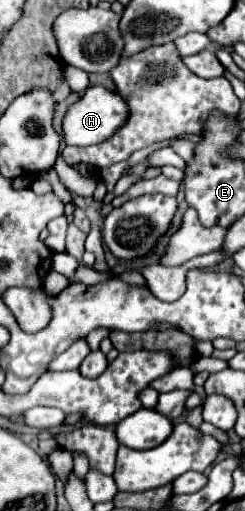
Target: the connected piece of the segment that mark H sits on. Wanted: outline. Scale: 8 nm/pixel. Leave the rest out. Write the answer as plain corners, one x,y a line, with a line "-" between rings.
91,86
85,90
81,100
67,110
67,116
63,120
65,142
69,146
71,144
91,146
91,144
105,142
109,136
113,136
113,132
117,132
117,128
121,128
121,124
125,124
127,118
129,118
129,106
125,104
125,98
121,94
107,90
103,86

